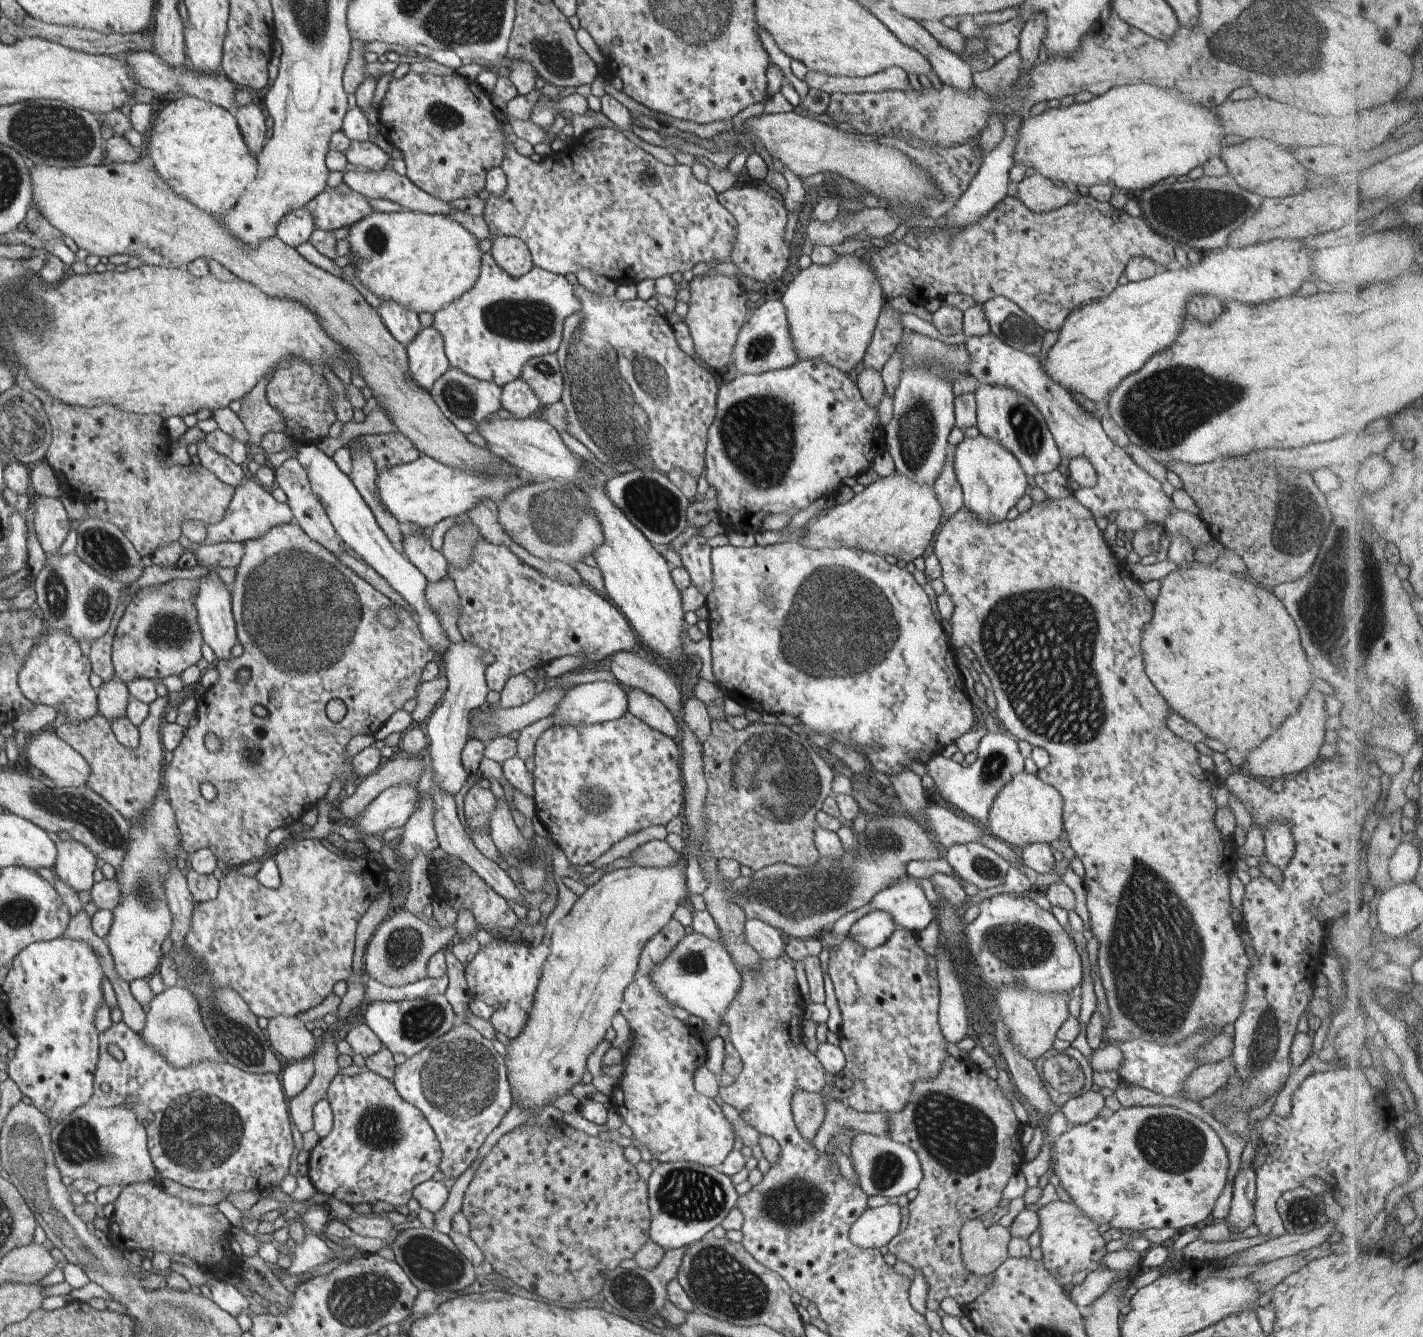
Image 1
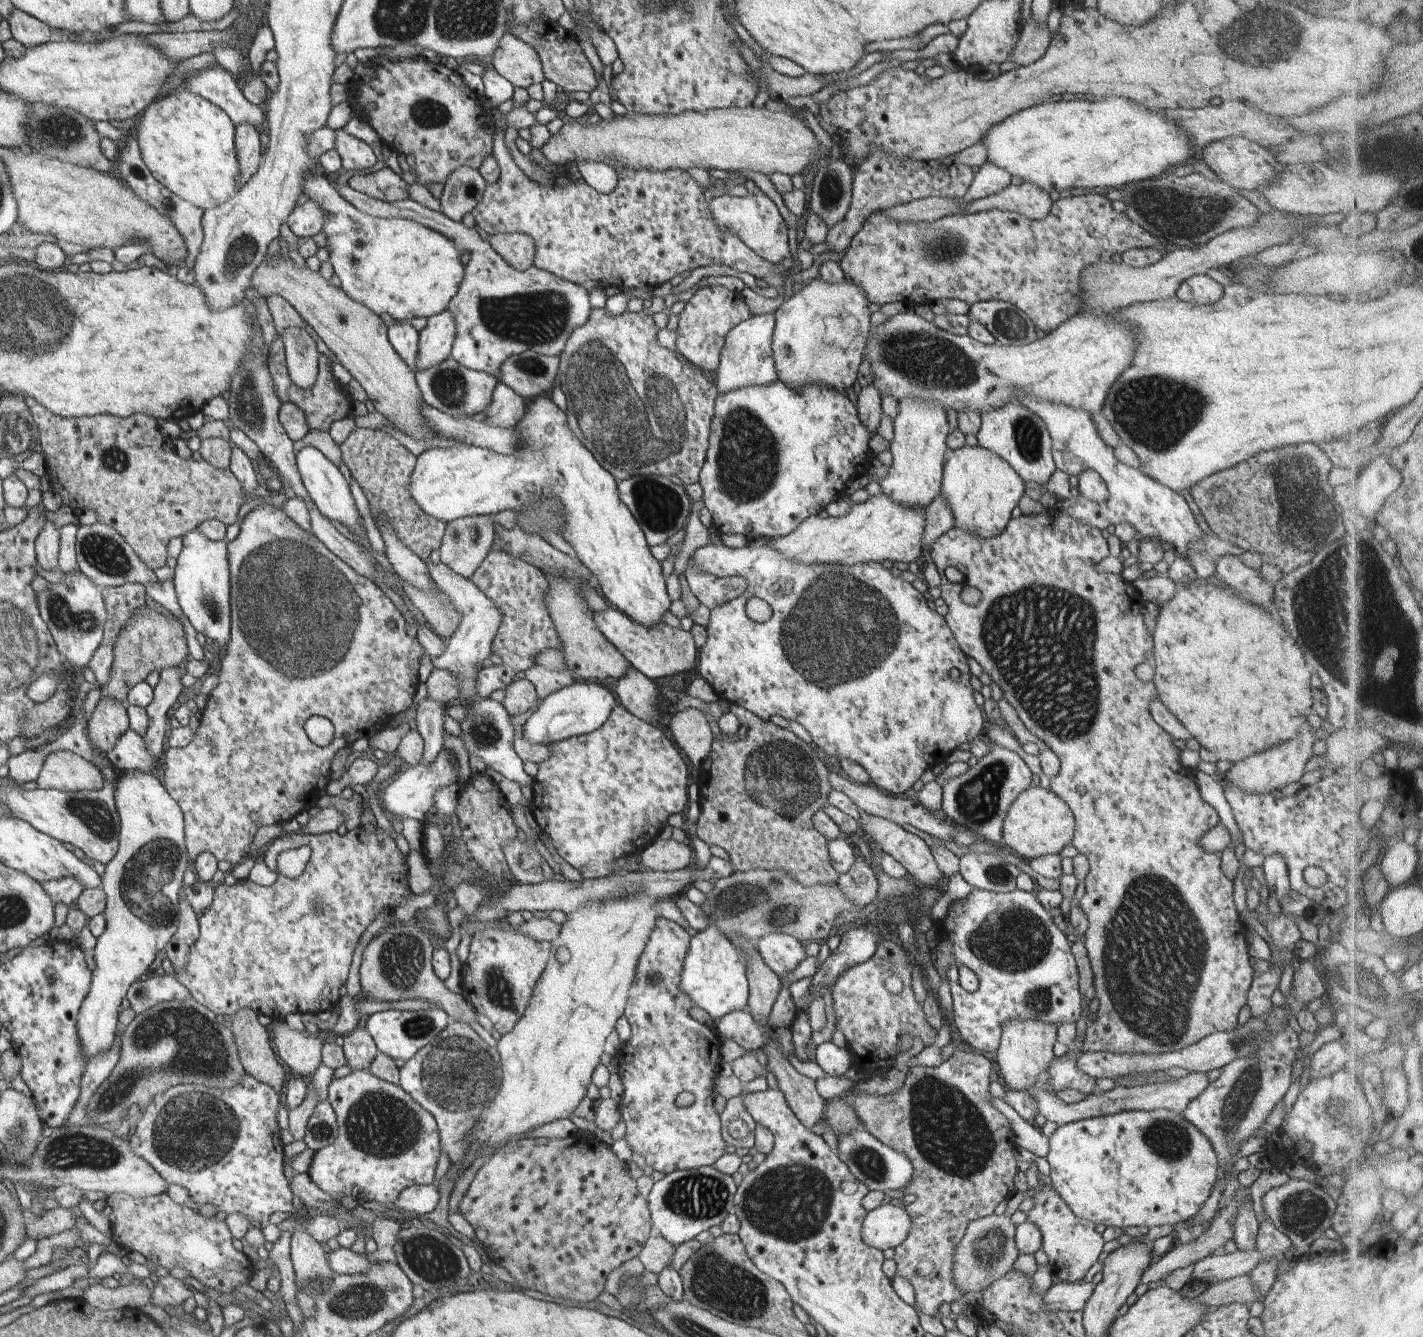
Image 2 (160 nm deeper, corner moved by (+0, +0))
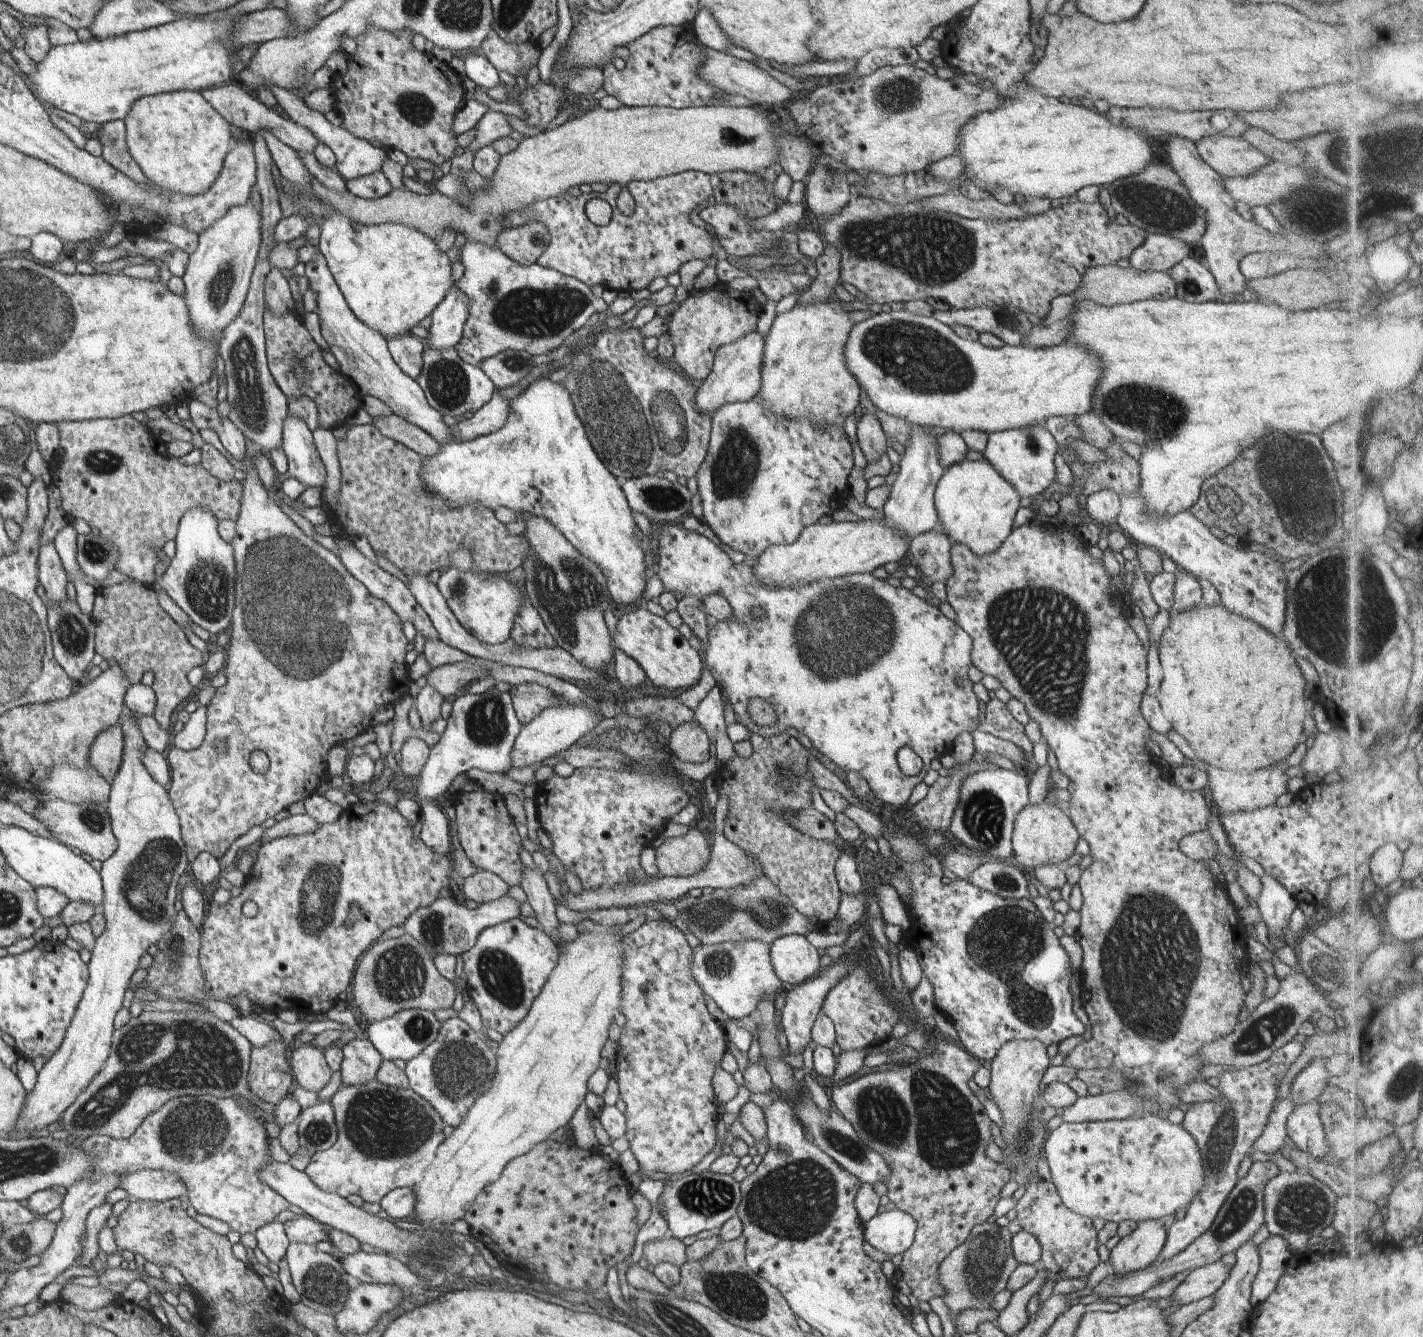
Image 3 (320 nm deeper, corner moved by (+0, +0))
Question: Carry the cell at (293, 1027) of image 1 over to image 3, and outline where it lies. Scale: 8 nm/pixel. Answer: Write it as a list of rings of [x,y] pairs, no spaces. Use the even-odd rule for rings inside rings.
[[[295,1042],[290,1053],[290,1064],[298,1086],[306,1090],[320,1092],[332,1078],[332,1070],[326,1062],[322,1050],[311,1043]]]

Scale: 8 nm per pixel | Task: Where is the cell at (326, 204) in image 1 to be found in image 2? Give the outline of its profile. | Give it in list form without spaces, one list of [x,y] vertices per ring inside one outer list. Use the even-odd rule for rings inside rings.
[[[308,200],[296,206],[286,221],[290,230],[301,239],[312,237],[323,230],[325,214],[320,207]]]

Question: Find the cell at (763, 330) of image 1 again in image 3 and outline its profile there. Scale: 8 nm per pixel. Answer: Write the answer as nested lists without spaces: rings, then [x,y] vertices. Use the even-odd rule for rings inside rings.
[[[757,330],[754,333],[748,333],[733,343],[722,345],[716,351],[710,374],[705,378],[704,383],[697,388],[695,408],[700,413],[713,415],[724,405],[746,402],[756,397],[761,385],[764,345],[765,337],[760,335]]]

